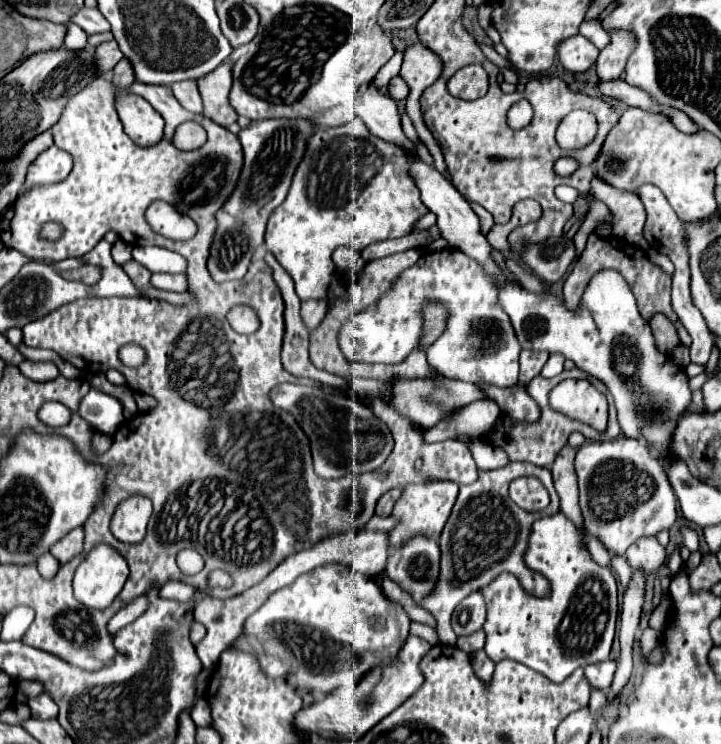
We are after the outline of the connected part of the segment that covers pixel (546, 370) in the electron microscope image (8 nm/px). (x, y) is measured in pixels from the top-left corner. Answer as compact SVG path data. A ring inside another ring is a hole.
M551 354L549 360L547 360L547 364L541 370L541 376L543 378L553 378L553 376L561 374L563 372L563 362L565 362L563 354Z

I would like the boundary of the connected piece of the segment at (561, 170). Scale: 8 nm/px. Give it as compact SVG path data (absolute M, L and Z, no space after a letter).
M561 156L561 158L555 162L555 172L557 172L559 176L571 176L577 168L579 168L579 164L577 164L571 156Z

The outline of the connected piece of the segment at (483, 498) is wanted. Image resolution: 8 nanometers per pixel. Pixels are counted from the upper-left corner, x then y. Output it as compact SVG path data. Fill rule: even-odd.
M527 461L509 462L503 468L497 468L491 472L479 472L479 480L475 484L459 488L459 496L451 510L451 518L447 520L447 526L443 526L443 532L439 538L441 570L439 570L435 590L429 594L429 598L423 598L421 602L417 602L421 608L429 610L435 616L437 632L439 632L439 638L443 640L443 644L455 644L455 640L457 640L457 636L451 628L451 614L453 614L455 606L463 598L467 598L471 592L481 590L483 586L491 584L501 572L517 574L517 578L521 580L523 588L529 594L535 594L535 596L549 594L549 582L541 574L535 574L533 570L529 570L523 562L531 526L539 516L525 512L509 498L509 484L515 478L530 476L541 479L540 481L550 495L551 503L539 514L551 516L551 514L557 513L560 510L560 501L550 470Z

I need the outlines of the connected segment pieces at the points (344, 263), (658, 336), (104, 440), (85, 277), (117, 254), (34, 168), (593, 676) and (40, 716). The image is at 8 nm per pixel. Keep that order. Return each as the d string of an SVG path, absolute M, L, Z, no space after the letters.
M339 246L333 252L333 262L339 270L359 270L365 264L361 254L353 246Z
M655 314L655 318L651 318L649 326L655 334L655 342L657 342L659 352L669 354L675 346L679 346L679 336L677 336L673 324L667 322L667 318L663 314Z
M93 432L93 440L91 440L91 448L95 454L105 454L111 446L111 438L109 436L103 436L103 434L97 434Z
M83 264L83 266L75 268L75 270L61 272L61 275L67 280L83 282L86 285L94 285L101 278L99 268L97 266L91 266L91 264Z
M117 240L117 242L113 244L113 250L111 250L111 256L113 256L115 264L123 266L127 260L131 260L131 250L133 250L131 244L127 244L125 240Z
M51 146L49 150L41 152L35 158L35 162L31 162L25 184L19 190L19 196L23 196L27 190L31 190L31 186L47 186L47 184L57 184L57 182L65 180L69 176L71 168L73 168L73 158L65 150Z
M613 660L591 664L591 666L585 668L585 678L591 684L591 688L597 688L597 690L605 692L605 690L609 690L609 686L613 682L615 668L617 668L617 664Z
M43 692L41 696L29 700L29 708L31 708L31 716L37 720L53 720L59 714L59 708L49 696L49 692Z

